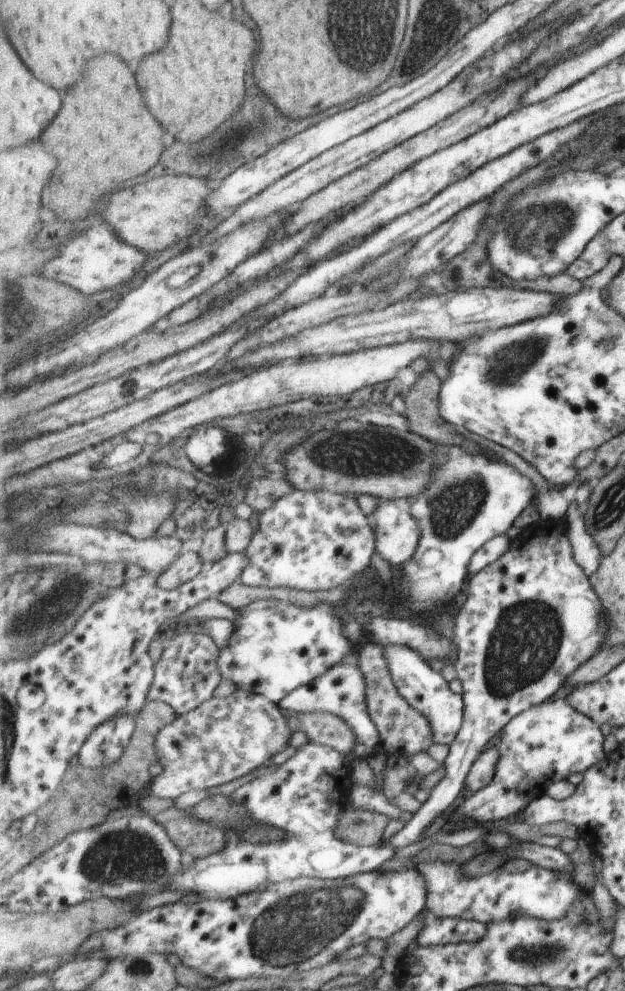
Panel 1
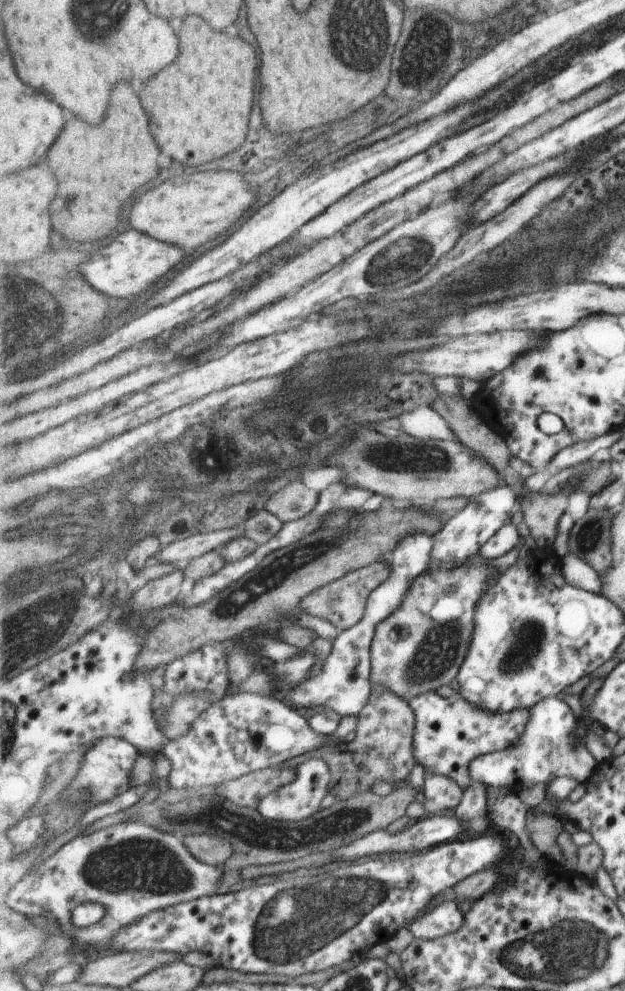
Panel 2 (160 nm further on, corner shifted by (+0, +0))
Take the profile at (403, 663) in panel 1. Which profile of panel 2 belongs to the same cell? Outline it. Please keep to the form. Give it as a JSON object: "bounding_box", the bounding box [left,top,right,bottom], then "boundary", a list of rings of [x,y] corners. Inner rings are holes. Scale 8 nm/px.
{"bounding_box":[410,691,532,790],"boundary":[[[435,691],[422,694],[410,702],[416,716],[414,755],[427,775],[452,778],[463,790],[473,784],[469,763],[477,757],[518,747],[532,717],[532,708],[520,708],[504,713],[491,713],[464,697],[461,692],[442,698]]]}

